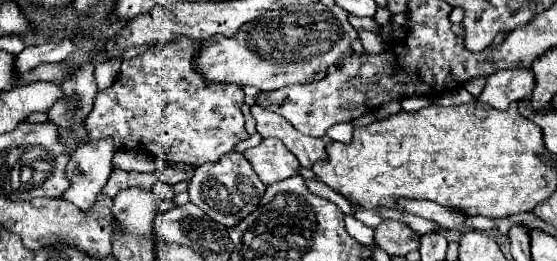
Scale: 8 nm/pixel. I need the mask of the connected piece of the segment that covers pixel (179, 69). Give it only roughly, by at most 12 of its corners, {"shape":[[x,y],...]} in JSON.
{"shape":[[188,36],[122,62],[88,142],[216,162],[250,134]]}

